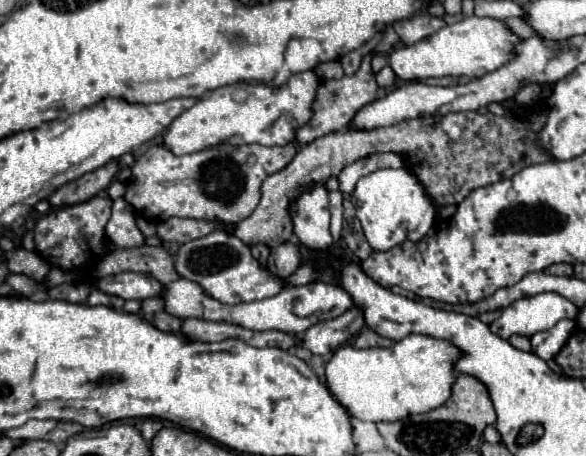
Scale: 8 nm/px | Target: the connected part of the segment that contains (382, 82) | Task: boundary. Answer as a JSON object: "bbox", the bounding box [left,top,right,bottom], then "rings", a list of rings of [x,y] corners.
{"bbox":[376,65,396,87],"rings":[[[386,65],[382,71],[376,73],[376,81],[378,81],[380,87],[390,87],[394,83],[394,79],[396,79],[396,75],[394,75],[394,71],[392,71],[390,65]]]}

